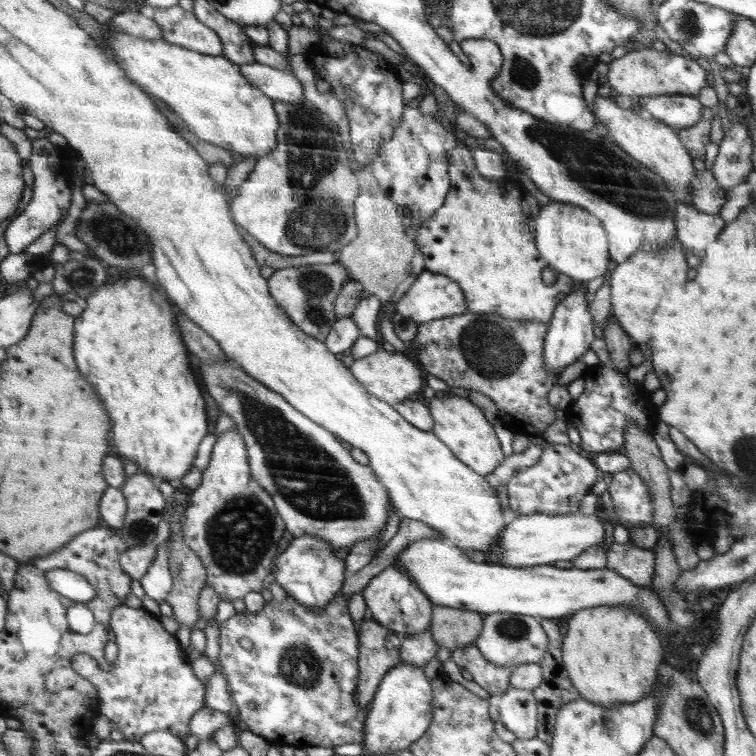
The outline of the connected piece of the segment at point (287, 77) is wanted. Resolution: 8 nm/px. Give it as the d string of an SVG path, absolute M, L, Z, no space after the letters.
M258 62L242 64L240 67L241 73L270 99L296 103L305 98L304 87L293 73Z

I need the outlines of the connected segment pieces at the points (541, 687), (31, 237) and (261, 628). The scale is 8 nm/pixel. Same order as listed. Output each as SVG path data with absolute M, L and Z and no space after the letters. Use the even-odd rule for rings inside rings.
M539 619L539 624L546 631L548 636L548 648L539 665L542 667L542 682L532 691L537 702L537 737L548 746L551 746L554 733L556 732L557 715L562 707L573 700L578 700L582 696L573 685L568 671L565 669L565 663L562 659L562 646L564 645L563 636L560 635L560 628L556 619Z
M4 122L2 123L2 133L12 140L24 159L31 161L34 173L33 198L25 211L11 222L5 234L10 254L20 254L24 253L28 246L34 244L52 224L56 224L56 220L62 216L62 212L69 208L72 194L68 190L70 186L68 186L66 176L60 174L60 162L63 159L58 155L58 148L54 144L50 144L46 138L32 140L24 129L14 128L12 124Z
M338 595L329 605L310 609L302 607L296 598L287 596L283 602L276 602L268 597L261 611L250 613L244 610L224 622L219 628L219 642L218 666L228 679L232 699L240 711L240 720L248 730L281 747L333 748L364 740L370 710L355 703L359 677L358 630L346 598ZM274 624L280 629L274 629ZM242 638L247 638L252 648L242 648Z

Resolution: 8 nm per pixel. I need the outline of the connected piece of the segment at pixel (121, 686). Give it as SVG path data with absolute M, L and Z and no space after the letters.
M143 608L120 614L118 630L114 642L119 652L112 669L103 671L92 657L78 653L70 661L72 672L96 687L103 716L116 723L127 741L140 742L145 734L160 730L186 736L190 718L205 706L205 685L184 662L180 644Z

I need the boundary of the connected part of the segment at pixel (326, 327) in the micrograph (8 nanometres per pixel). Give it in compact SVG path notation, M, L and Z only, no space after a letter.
M339 262L276 269L270 276L270 294L294 314L294 322L298 322L306 334L314 334L314 338L325 342L336 322L336 300L346 280L348 271Z

